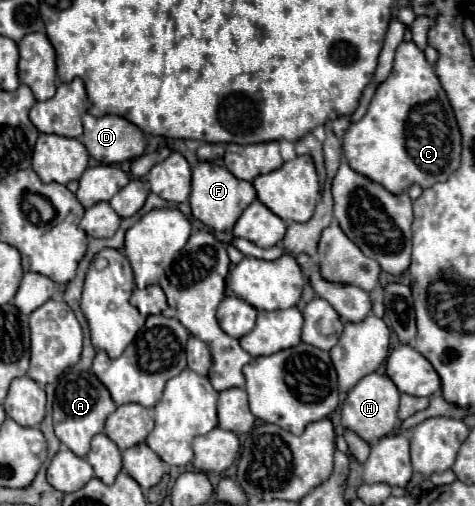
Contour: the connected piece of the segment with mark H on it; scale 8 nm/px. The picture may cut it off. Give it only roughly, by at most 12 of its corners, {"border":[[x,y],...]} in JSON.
{"border":[[366,375],[342,405],[342,425],[368,443],[398,425],[400,391]]}

